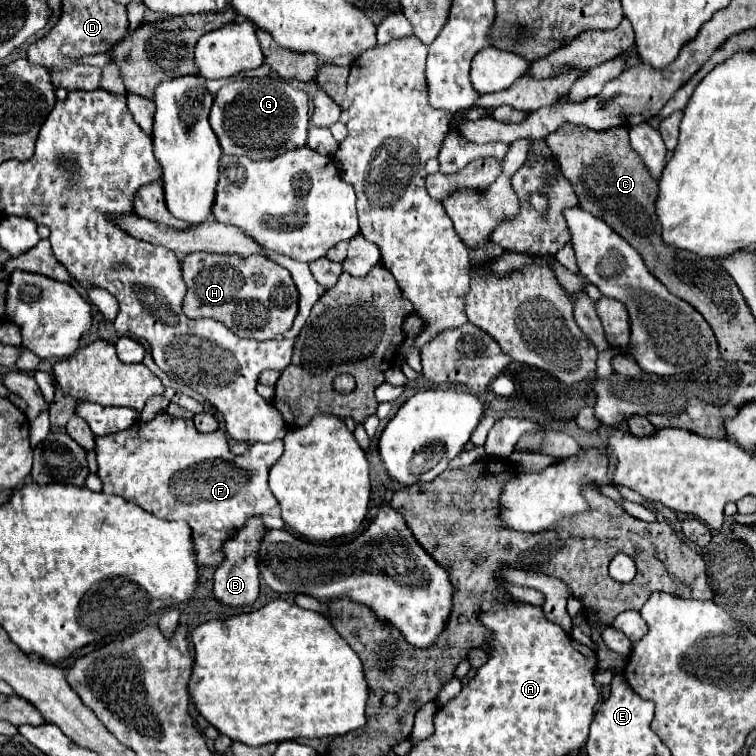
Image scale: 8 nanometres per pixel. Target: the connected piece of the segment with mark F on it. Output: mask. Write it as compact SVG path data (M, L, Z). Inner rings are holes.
M166 412L158 414L150 422L136 422L128 430L98 436L96 438L96 454L98 454L98 476L104 482L106 494L118 494L130 502L136 502L142 510L154 514L164 520L186 520L192 528L196 540L196 556L202 566L220 566L224 562L224 544L236 536L236 532L246 524L252 516L262 516L278 508L278 500L268 488L268 472L282 456L282 440L272 444L256 442L248 448L246 454L234 456L228 448L226 434L222 430L200 434L192 420L172 418Z

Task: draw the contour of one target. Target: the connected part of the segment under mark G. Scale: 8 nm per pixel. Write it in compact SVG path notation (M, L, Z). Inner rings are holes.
M240 78L234 82L228 82L226 86L222 86L216 94L216 102L212 104L212 112L210 112L210 126L214 130L214 134L218 136L220 148L224 154L232 154L232 156L248 156L250 160L266 160L266 158L276 158L282 156L284 152L290 150L298 150L302 146L306 146L306 138L308 138L308 96L304 90L296 90L290 86L288 80L284 78Z

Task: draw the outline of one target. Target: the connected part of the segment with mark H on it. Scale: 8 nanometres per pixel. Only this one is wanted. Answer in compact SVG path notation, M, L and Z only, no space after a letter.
M196 252L182 260L182 276L188 286L184 314L188 318L218 320L240 338L278 338L292 328L298 314L298 292L290 272L264 256L240 258Z

